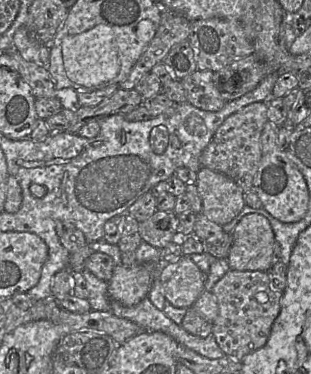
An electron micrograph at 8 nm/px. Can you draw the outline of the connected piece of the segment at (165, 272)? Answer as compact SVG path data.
M188 256L162 264L159 280L165 299L174 307L188 309L205 290L206 276Z

